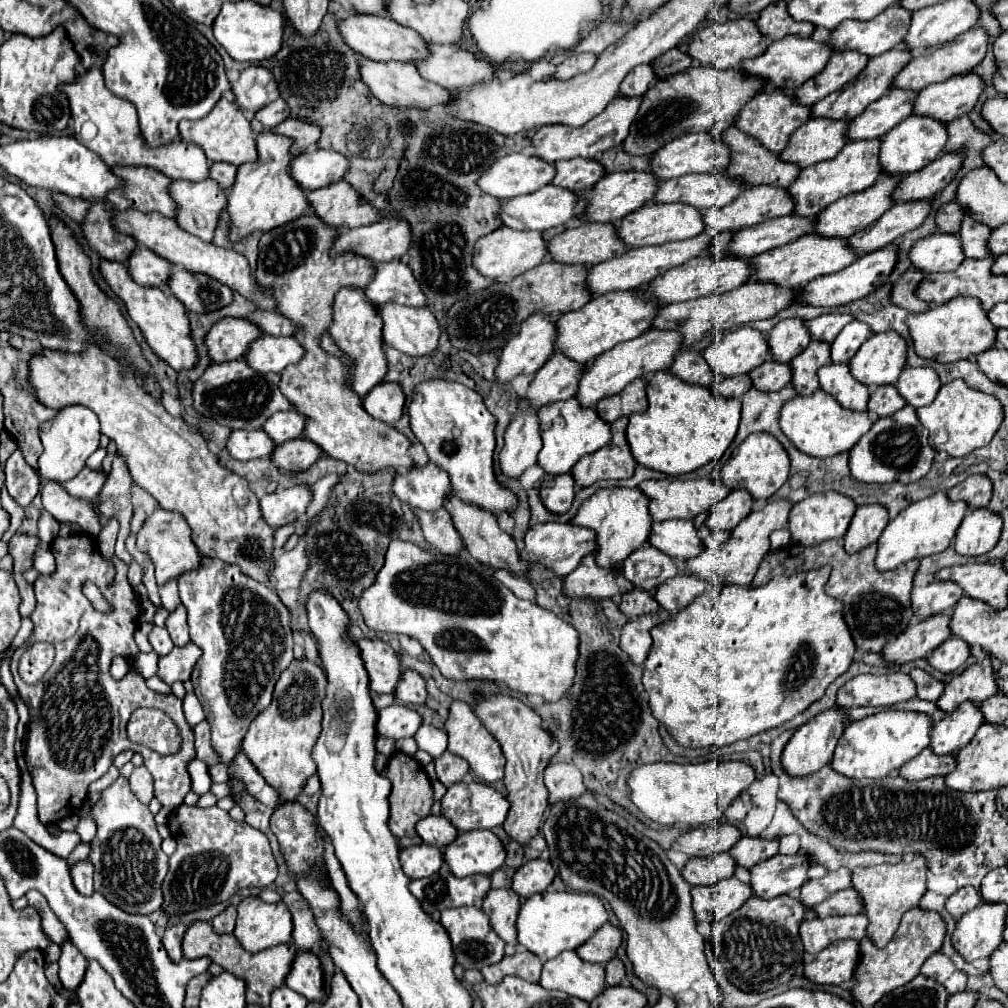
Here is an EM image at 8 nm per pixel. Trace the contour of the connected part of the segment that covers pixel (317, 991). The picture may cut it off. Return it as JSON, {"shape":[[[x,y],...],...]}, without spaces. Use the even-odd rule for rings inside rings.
{"shape":[[[296,951],[292,969],[286,977],[286,985],[304,995],[308,1001],[324,997],[322,969],[314,951]]]}

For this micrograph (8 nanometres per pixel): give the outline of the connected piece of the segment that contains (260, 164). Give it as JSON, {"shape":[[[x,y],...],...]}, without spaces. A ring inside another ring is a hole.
{"shape":[[[264,131],[258,135],[258,161],[252,167],[252,163],[244,163],[238,167],[236,181],[232,185],[232,191],[228,195],[228,215],[230,215],[230,233],[228,239],[232,243],[238,243],[252,235],[254,231],[270,231],[278,225],[286,225],[306,211],[306,193],[296,185],[296,181],[288,175],[288,165],[292,161],[290,155],[292,141],[282,135],[274,135],[270,131]]]}

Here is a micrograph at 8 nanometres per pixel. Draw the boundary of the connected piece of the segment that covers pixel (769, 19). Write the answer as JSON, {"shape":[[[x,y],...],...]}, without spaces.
{"shape":[[[778,1],[762,9],[756,25],[758,25],[758,31],[766,35],[770,41],[778,41],[786,35],[810,37],[814,31],[812,23],[798,23],[786,13],[786,1]]]}

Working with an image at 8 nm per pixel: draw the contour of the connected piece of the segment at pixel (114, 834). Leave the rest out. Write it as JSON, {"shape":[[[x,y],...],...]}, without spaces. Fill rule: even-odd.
{"shape":[[[118,777],[100,797],[100,801],[90,809],[90,817],[96,821],[96,837],[90,841],[90,863],[94,865],[94,889],[102,893],[106,899],[120,899],[112,901],[122,911],[132,915],[150,915],[160,909],[162,905],[162,881],[168,873],[168,855],[160,849],[162,837],[158,837],[154,815],[150,813],[148,805],[142,805],[136,795],[128,787],[128,779]]]}

